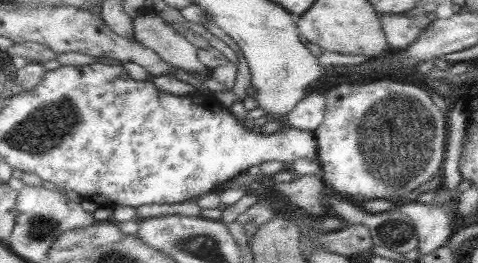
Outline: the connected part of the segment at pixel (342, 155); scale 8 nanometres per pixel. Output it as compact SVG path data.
M374 80L366 83L353 83L351 86L339 86L329 88L324 93L324 113L321 123L313 129L314 139L316 140L315 159L319 163L320 178L323 183L331 187L334 194L339 194L343 198L350 195L350 197L358 197L360 201L368 201L368 199L386 199L395 204L406 200L408 193L414 191L418 185L430 181L437 172L441 172L441 165L445 146L447 143L447 126L446 114L441 112L430 99L427 91L413 84L392 83L392 81Z

